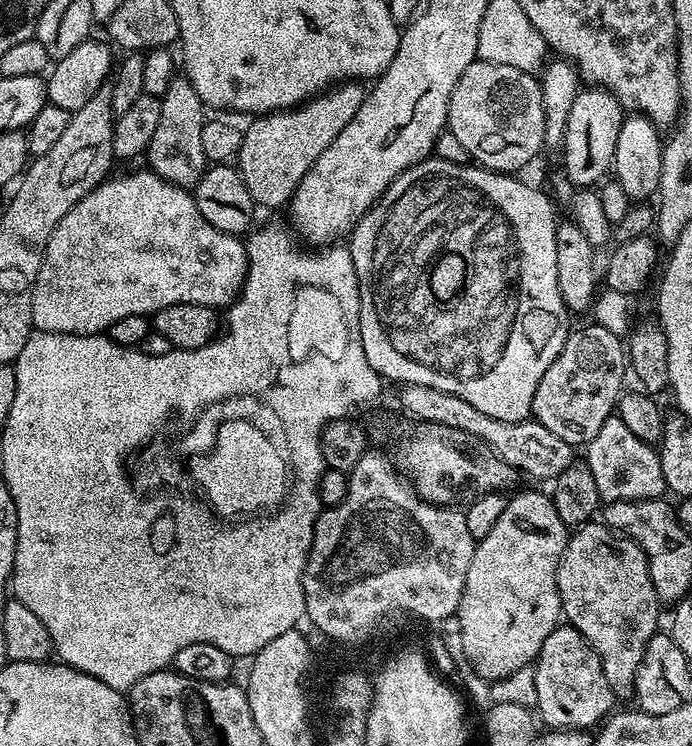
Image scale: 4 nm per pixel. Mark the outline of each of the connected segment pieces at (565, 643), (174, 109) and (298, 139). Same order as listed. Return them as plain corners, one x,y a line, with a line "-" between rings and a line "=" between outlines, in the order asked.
561,623
550,638
542,642
534,667
534,686
538,690
534,708
539,719
548,723
549,729
588,730
591,724
599,725
613,711
614,697
610,682
606,682
606,674
602,674
600,655
571,624
=
187,78
172,80
166,94
159,97
159,101
158,130
154,130
154,138
150,138
146,153
147,167
163,180
177,184
179,188
191,189
200,181
206,167
202,154
202,126
206,119
206,105
202,98
198,98
198,90
194,90
=
344,82
291,110
253,119
256,121
243,129
242,146
234,161
242,182
246,182
246,190
250,190
252,201
261,209
280,208
283,204
285,207
291,201
298,182
302,182
306,170
318,162
318,154
322,154
322,150
326,150
326,146
342,134
346,122
358,114
358,106
362,106
365,95
365,89
359,83

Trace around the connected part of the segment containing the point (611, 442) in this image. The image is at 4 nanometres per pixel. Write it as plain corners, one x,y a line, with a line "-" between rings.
613,414
606,418
606,422
602,422
602,430
594,434
586,446
586,452
586,461
601,501
659,500
665,495
659,451
636,437
619,416

